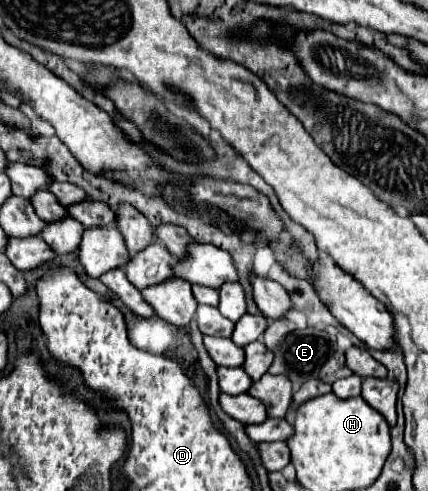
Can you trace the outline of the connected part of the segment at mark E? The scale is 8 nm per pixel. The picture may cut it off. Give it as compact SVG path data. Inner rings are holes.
M303 328L303 330L289 332L289 336L285 336L285 340L281 340L281 344L273 350L273 356L275 358L273 358L269 372L285 374L293 382L295 388L299 388L303 382L311 378L319 378L323 382L333 384L335 380L351 374L349 368L345 368L345 356L337 346L335 336L319 328Z

